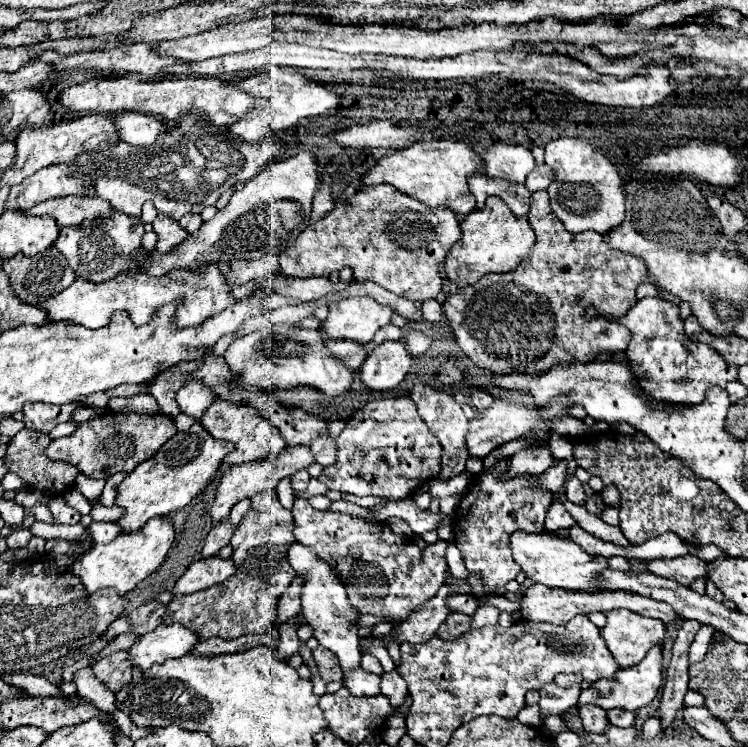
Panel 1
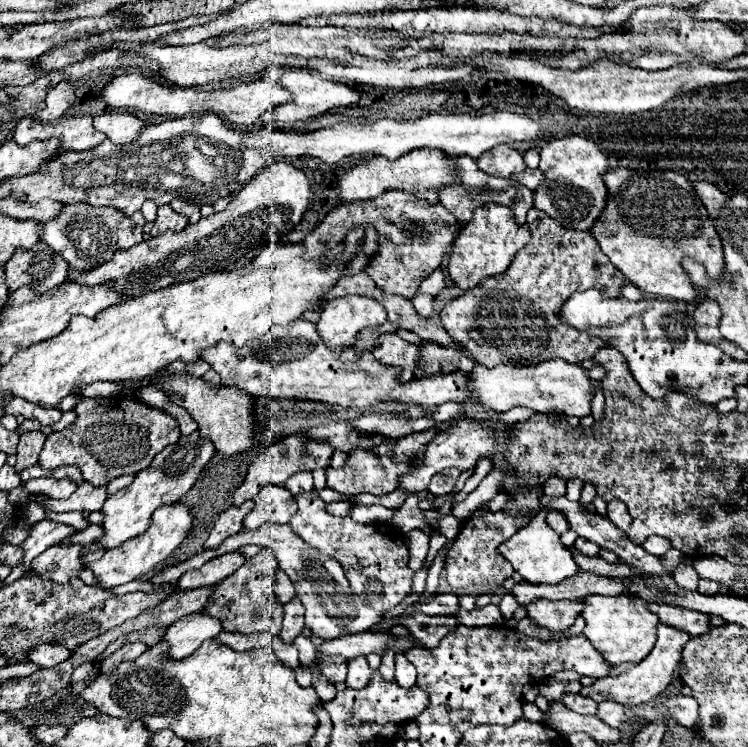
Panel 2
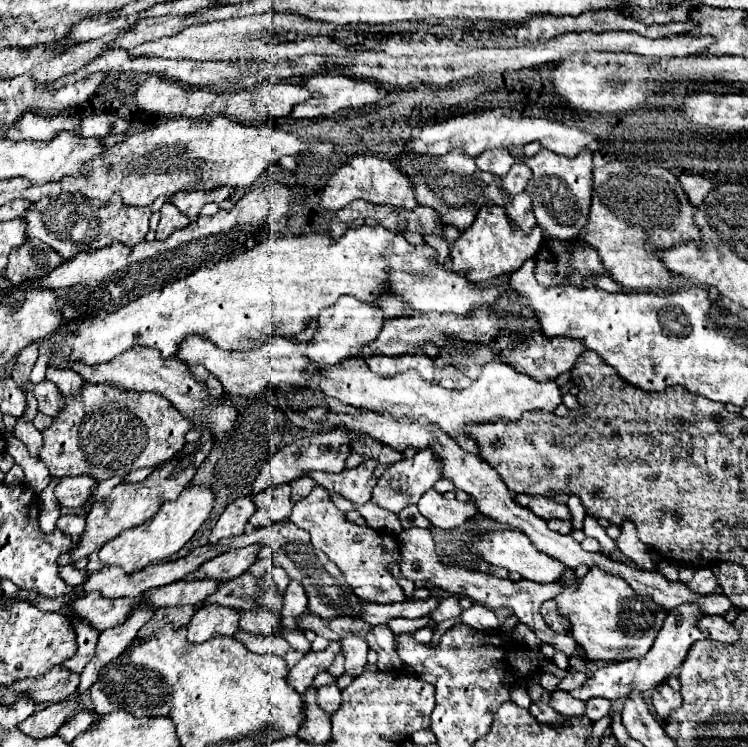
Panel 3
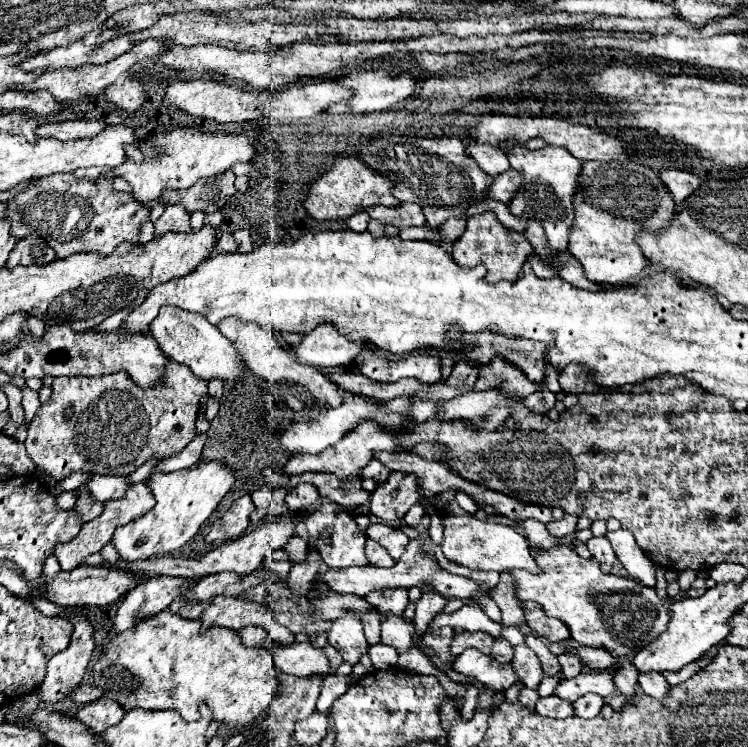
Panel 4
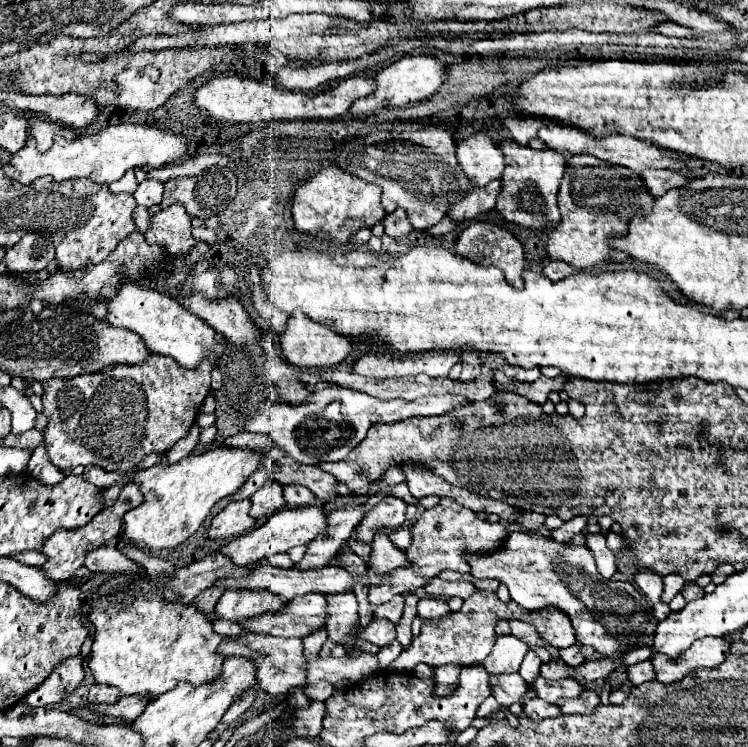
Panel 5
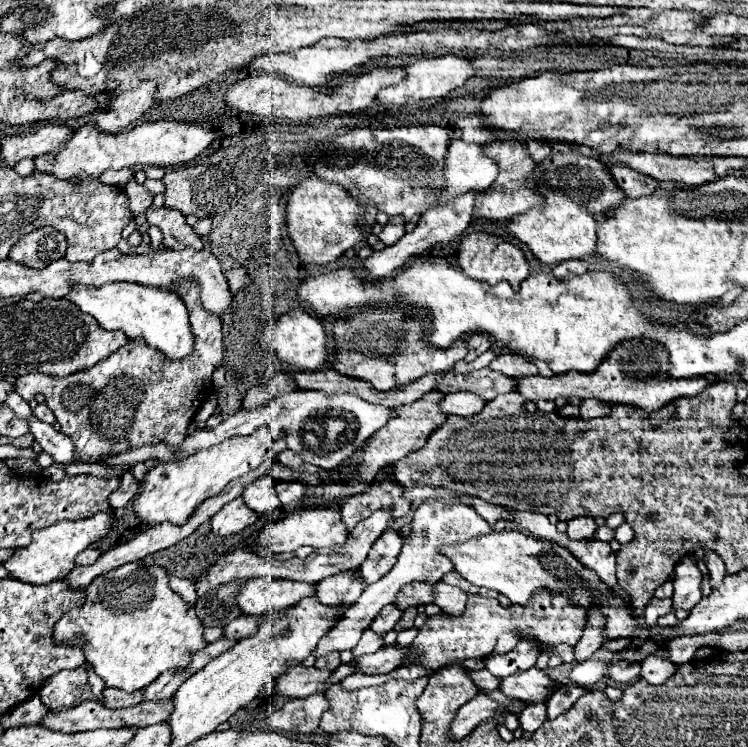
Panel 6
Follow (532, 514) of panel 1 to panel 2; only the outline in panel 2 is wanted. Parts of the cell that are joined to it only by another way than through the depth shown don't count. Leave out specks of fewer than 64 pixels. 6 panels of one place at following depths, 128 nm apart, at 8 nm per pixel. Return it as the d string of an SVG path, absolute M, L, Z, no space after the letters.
M478 510L470 520L464 522L464 528L456 536L452 548L448 550L446 556L446 580L452 588L464 588L468 584L476 584L484 588L484 594L476 596L476 606L488 606L492 598L492 590L502 586L506 578L514 574L512 564L504 560L498 554L498 546L512 536L512 532L518 532L522 526L528 524L528 516L510 516L508 512L482 512Z

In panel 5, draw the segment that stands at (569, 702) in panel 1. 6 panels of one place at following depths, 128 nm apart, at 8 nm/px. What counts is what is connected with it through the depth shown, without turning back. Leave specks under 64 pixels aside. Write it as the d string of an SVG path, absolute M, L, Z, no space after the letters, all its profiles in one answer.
M572 644L572 646L568 646L568 648L564 648L564 650L560 650L560 656L564 658L564 662L568 664L568 666L572 666L572 668L576 668L576 666L580 666L586 658L582 656L582 652L580 652L580 646L582 644Z

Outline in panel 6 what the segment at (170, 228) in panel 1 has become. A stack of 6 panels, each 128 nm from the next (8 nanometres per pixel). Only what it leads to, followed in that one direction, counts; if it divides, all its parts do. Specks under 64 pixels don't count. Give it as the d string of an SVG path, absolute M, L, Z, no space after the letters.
M150 206L146 212L146 218L152 226L156 224L162 230L166 248L172 248L172 250L182 250L186 246L202 248L200 236L186 224L184 214L180 210L172 210L168 206L162 206L162 208Z

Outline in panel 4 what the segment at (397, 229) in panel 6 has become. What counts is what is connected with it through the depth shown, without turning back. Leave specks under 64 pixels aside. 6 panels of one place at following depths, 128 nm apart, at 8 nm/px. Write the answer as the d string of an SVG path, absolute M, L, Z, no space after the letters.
M404 202L396 208L386 208L386 206L368 208L368 214L370 214L370 218L376 218L380 224L392 224L396 228L426 224L422 208L418 204L408 204L408 202Z

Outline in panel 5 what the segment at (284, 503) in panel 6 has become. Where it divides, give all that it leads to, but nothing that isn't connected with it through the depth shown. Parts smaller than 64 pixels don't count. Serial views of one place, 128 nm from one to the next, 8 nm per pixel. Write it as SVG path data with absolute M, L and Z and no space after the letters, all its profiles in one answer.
M286 486L284 498L286 498L288 508L316 504L316 496L312 496L312 492L308 492L308 488L304 488L304 486Z

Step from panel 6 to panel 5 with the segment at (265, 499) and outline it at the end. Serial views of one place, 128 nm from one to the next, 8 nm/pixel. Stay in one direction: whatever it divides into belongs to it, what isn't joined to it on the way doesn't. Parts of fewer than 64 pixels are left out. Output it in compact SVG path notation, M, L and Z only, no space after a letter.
M272 480L266 482L258 492L254 492L250 502L252 502L250 516L254 516L256 520L270 518L272 514L280 512L286 506L284 496L282 496L282 486L278 482L272 482Z

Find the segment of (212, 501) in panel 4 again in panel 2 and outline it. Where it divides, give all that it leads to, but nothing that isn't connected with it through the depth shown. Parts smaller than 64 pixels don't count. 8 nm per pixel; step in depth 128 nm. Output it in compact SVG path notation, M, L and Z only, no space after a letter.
M172 504L172 506L160 506L150 522L150 528L146 532L142 532L140 536L134 536L130 540L126 540L124 544L120 544L118 548L110 548L104 552L104 556L96 562L90 562L88 568L96 574L96 578L106 586L120 586L126 582L132 582L148 572L152 572L164 558L168 558L180 544L182 540L188 536L188 532L192 530L192 514L190 514L190 506L186 504Z

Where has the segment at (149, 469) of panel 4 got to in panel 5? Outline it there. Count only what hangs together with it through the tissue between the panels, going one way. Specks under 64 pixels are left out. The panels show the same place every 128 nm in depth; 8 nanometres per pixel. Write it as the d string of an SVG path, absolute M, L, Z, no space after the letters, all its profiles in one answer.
M194 422L194 426L192 426L190 432L188 432L188 436L186 436L184 440L180 440L180 442L168 452L166 464L174 464L174 462L178 462L180 458L188 456L188 454L196 448L196 444L198 444L198 440L200 440L200 432L202 432L202 428Z

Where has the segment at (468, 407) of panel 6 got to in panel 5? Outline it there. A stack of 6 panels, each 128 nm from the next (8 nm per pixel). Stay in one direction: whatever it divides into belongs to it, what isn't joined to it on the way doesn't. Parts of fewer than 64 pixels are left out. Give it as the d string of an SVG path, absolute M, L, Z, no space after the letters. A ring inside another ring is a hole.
M324 388L316 390L308 396L304 404L290 406L288 402L274 402L264 400L260 408L244 422L246 432L262 432L268 434L276 446L280 446L290 458L300 460L302 464L318 464L318 462L336 462L344 460L366 436L368 428L374 424L386 424L386 422L398 422L414 416L440 416L444 412L454 410L456 406L466 406L470 400L464 400L464 396L424 396L412 402L406 400L376 400L368 394L356 392L356 390L344 390L344 388ZM332 404L340 404L340 420L338 422L326 422L322 420L322 410Z

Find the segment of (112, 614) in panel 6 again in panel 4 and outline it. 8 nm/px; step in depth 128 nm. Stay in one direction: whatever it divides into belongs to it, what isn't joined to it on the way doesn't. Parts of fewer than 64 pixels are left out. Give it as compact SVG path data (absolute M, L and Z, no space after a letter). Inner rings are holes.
M168 608L160 610L158 614L150 616L150 618L144 618L144 620L138 620L134 628L122 632L122 634L116 634L114 628L108 630L108 636L104 638L104 644L102 644L102 654L94 666L94 684L98 688L104 690L106 698L112 698L116 700L118 704L122 704L126 710L132 710L132 708L144 708L144 710L178 710L182 714L184 720L196 720L196 712L198 712L198 704L200 702L206 702L214 714L214 720L220 720L222 724L226 724L228 728L234 728L234 726L244 726L244 724L250 724L252 720L256 720L264 710L268 710L272 698L278 694L278 676L276 676L276 666L274 666L274 660L272 660L272 654L266 650L266 648L244 648L244 644L240 642L238 634L232 632L230 628L208 628L208 632L202 632L200 630L202 624L200 620L186 620L174 612L170 612ZM172 690L178 690L178 698L176 696L170 696Z

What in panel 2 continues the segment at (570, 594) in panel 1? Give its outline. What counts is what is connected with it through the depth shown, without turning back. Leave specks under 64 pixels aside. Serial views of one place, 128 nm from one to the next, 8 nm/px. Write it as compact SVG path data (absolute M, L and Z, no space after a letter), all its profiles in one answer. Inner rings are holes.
M536 600L526 610L528 610L528 616L534 622L538 622L538 626L548 628L550 632L564 632L580 616L582 602L574 602L574 600L556 600L556 602ZM650 604L650 612L654 612L660 622L686 630L690 636L700 636L710 630L710 616L704 616L694 610L684 610L668 604Z

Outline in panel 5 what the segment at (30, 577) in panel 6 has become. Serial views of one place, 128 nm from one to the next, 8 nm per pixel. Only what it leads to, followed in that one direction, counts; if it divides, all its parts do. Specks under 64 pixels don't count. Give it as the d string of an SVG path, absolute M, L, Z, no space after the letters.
M128 482L118 500L110 506L110 508L104 508L102 512L98 512L86 526L82 528L74 528L74 530L58 530L54 532L52 536L48 536L40 548L40 552L46 556L46 562L40 566L40 570L44 572L44 576L48 576L52 582L66 582L68 578L72 578L72 574L84 564L84 556L88 550L96 550L100 546L104 546L110 538L118 536L120 534L120 526L122 526L122 516L138 506L142 502L142 494L138 490L138 486L134 482Z

